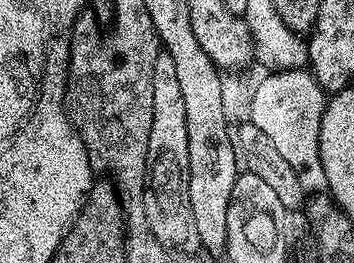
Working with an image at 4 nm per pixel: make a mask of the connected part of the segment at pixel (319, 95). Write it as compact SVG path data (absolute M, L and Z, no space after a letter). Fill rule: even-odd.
M308 69L283 70L280 72L269 72L264 75L266 78L253 90L253 99L249 102L248 121L255 124L266 134L271 144L275 144L279 156L295 168L299 176L299 184L306 192L321 192L326 189L325 169L321 163L321 121L323 112L327 105L327 92L319 85L316 78Z

